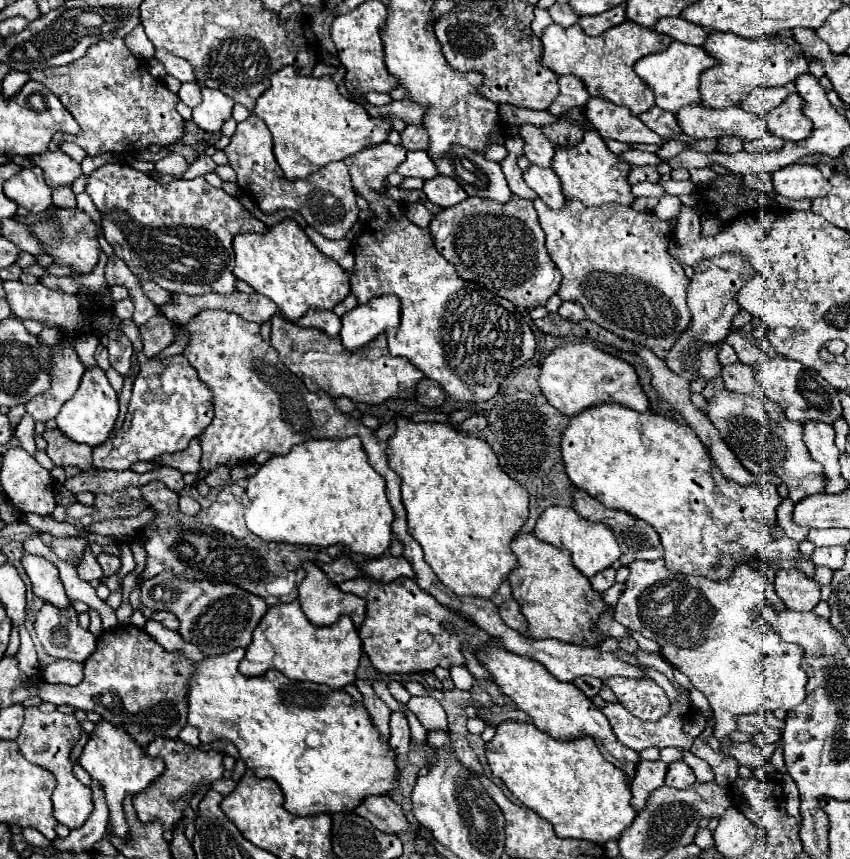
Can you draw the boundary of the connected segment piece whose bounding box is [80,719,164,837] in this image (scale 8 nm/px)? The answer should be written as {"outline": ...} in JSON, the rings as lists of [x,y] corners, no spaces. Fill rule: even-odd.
{"outline":[[[98,721],[94,731],[88,737],[88,743],[82,749],[80,755],[80,765],[88,771],[88,775],[102,783],[106,791],[106,803],[109,809],[109,821],[112,823],[112,831],[118,837],[128,837],[128,825],[124,817],[123,801],[124,797],[130,793],[140,793],[146,789],[154,779],[158,779],[164,771],[164,763],[160,757],[150,757],[142,745],[136,745],[124,729],[108,723],[108,721]]]}

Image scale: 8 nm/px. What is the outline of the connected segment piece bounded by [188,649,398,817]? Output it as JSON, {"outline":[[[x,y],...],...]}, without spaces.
{"outline":[[[234,649],[226,655],[208,657],[196,665],[196,673],[190,677],[188,691],[188,723],[198,727],[200,741],[212,743],[216,739],[232,741],[248,769],[256,771],[256,777],[274,779],[284,797],[284,809],[298,817],[318,813],[352,813],[370,795],[388,795],[398,789],[398,765],[396,755],[382,741],[376,725],[370,719],[364,703],[354,701],[342,689],[330,689],[310,681],[292,681],[274,669],[274,681],[266,677],[244,677],[238,673],[238,663],[244,651]]]}

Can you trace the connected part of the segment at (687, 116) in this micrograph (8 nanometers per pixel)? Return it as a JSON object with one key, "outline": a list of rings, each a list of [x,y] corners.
{"outline":[[[690,105],[682,107],[676,113],[676,119],[682,133],[694,139],[734,135],[742,141],[754,141],[770,133],[762,119],[744,113],[738,105],[728,109],[704,109],[700,105]]]}

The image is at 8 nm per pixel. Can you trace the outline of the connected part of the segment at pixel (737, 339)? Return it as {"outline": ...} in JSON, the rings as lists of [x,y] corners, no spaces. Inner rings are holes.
{"outline":[[[732,331],[732,333],[726,337],[726,343],[736,351],[738,359],[740,359],[742,363],[746,363],[746,365],[754,365],[754,363],[758,363],[760,359],[764,359],[762,351],[756,349],[756,345],[752,345],[746,337],[742,337],[742,335],[736,333],[736,331]]]}

